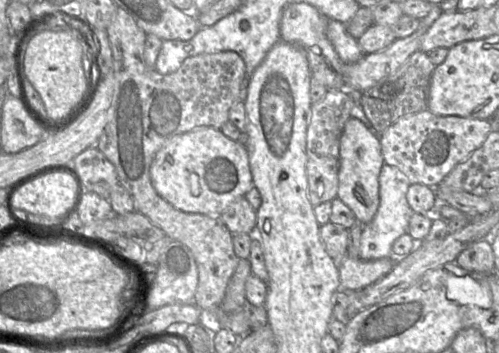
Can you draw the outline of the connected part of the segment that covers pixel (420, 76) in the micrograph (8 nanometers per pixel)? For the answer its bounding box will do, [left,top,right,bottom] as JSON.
[361,51,435,135]

